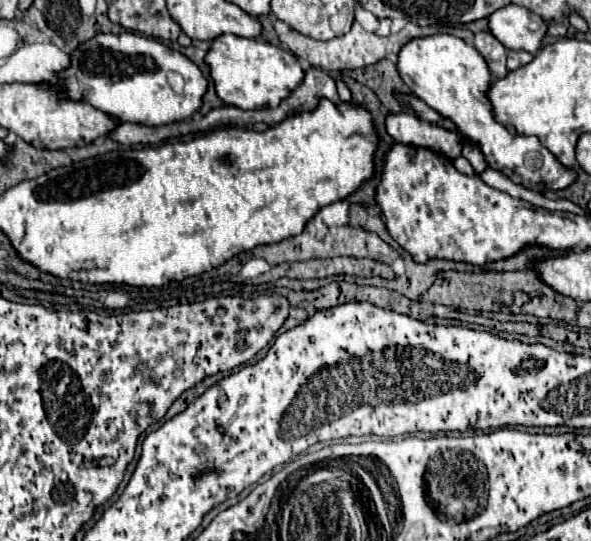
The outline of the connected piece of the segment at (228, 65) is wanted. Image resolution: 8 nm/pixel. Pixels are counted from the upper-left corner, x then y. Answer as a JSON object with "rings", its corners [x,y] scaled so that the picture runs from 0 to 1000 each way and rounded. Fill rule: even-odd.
{"rings":[[[393,61],[365,68],[345,105],[355,142],[365,161],[365,176],[382,190],[406,201],[437,201],[437,198],[470,198],[484,176],[511,150],[511,124],[501,113],[497,98],[487,91],[464,87],[440,72],[416,72]]]}

